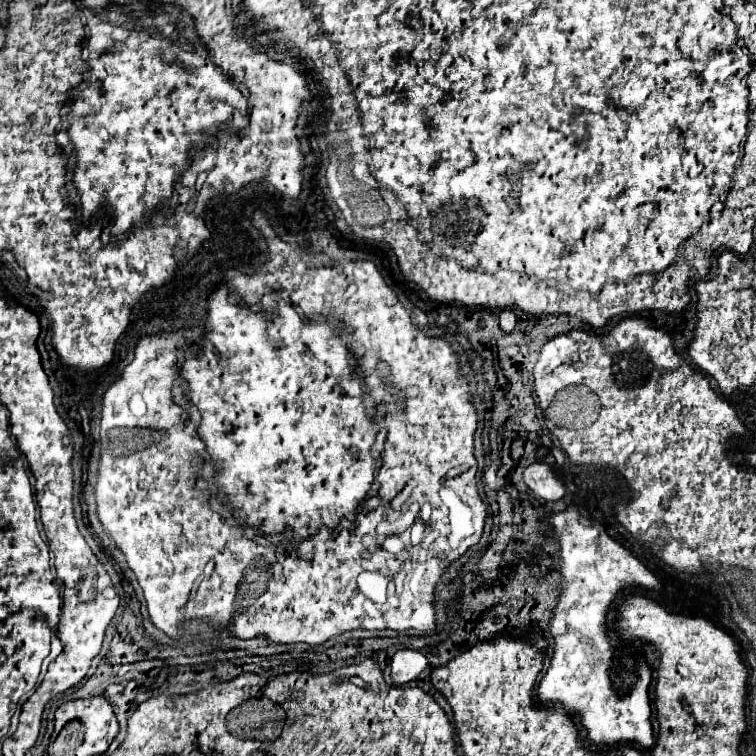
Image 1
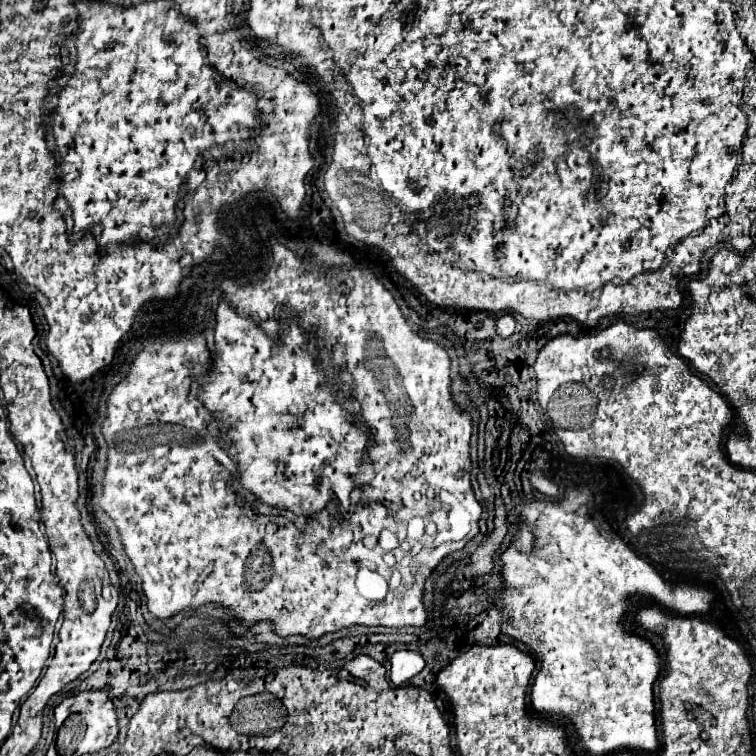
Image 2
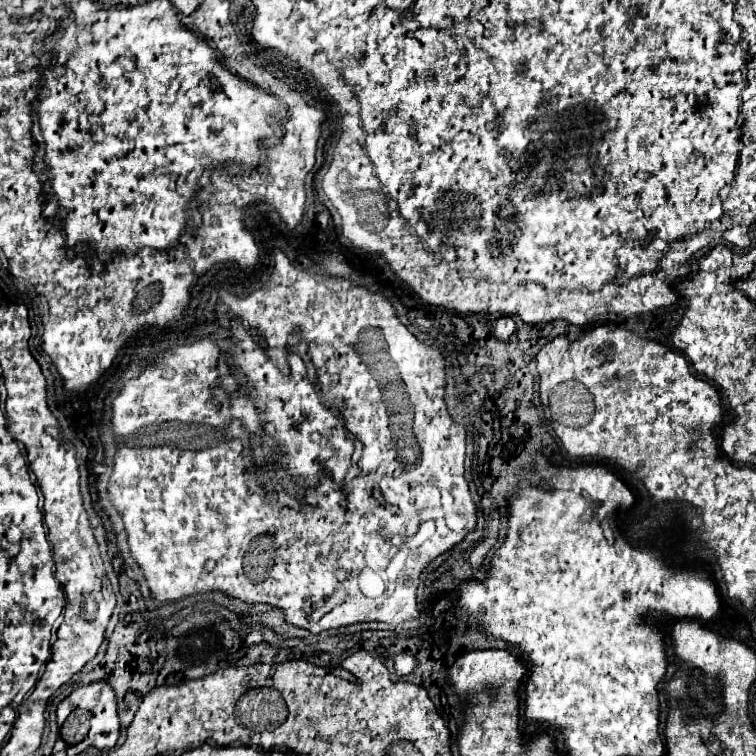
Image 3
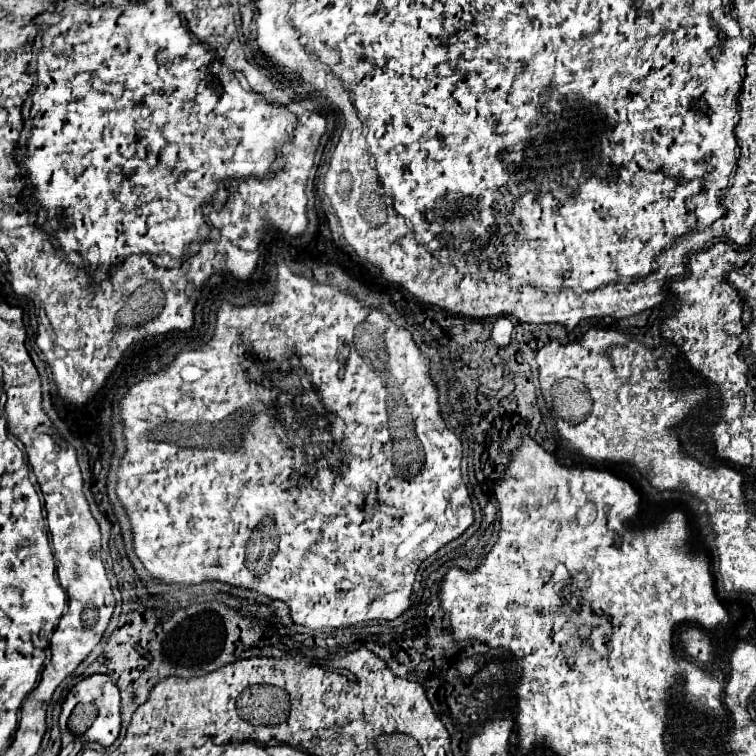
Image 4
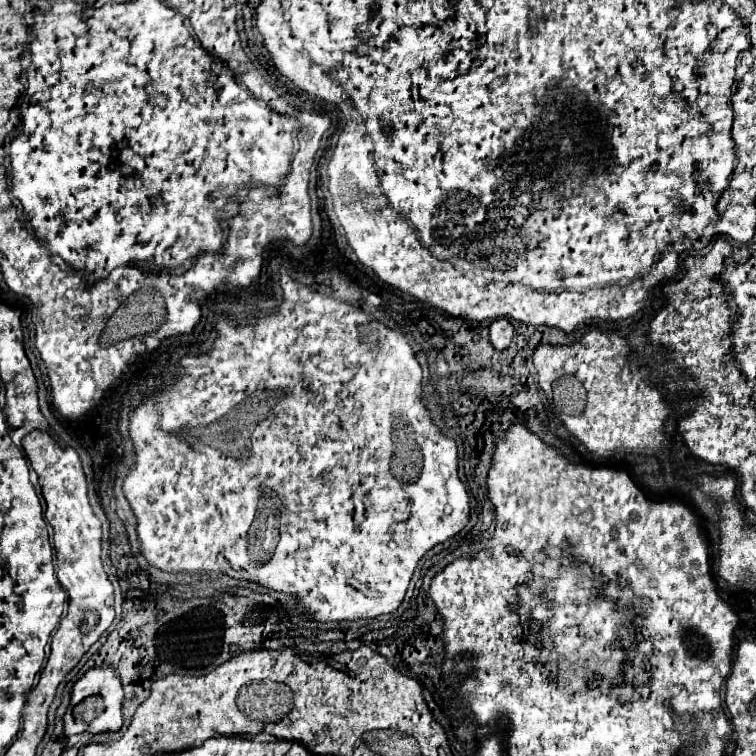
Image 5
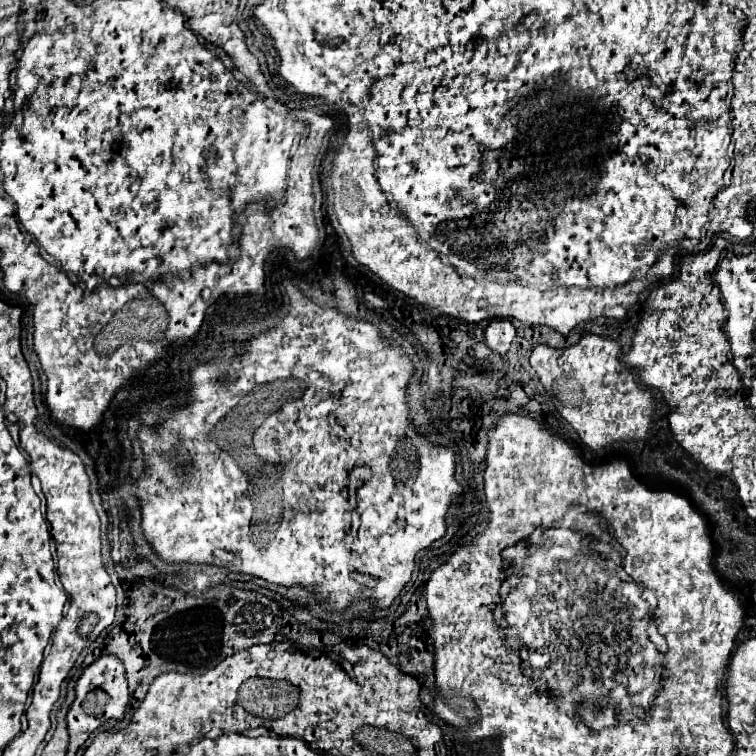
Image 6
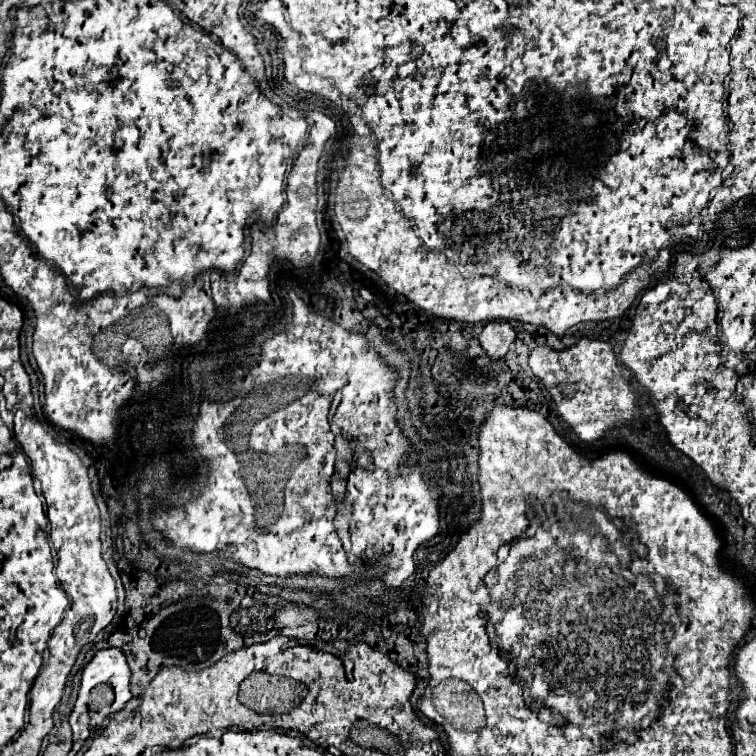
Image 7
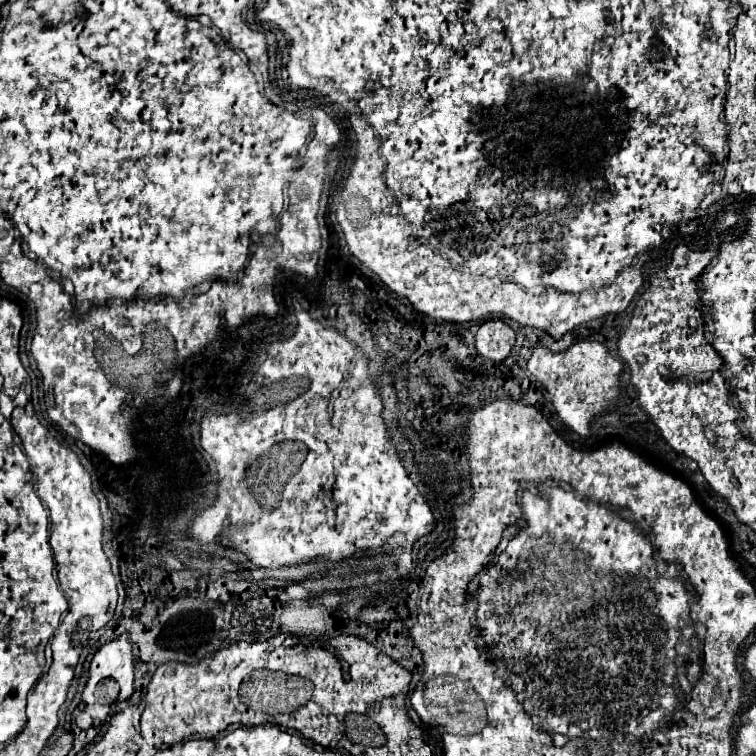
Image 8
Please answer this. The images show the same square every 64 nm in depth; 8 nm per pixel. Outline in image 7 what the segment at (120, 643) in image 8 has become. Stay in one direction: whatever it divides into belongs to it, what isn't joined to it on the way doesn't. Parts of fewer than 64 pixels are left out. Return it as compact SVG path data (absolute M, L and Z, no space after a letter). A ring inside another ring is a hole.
M118 648L100 650L100 652L96 652L96 656L86 664L86 668L84 668L84 672L82 672L82 680L80 680L80 692L78 692L77 701L69 717L74 743L89 737L90 734L86 733L86 729L94 730L102 724L103 718L100 716L100 711L89 711L87 707L90 690L92 690L94 686L98 686L98 684L108 684L108 686L112 686L112 690L114 690L114 694L116 694L116 700L114 700L114 704L108 708L107 715L120 712L120 710L124 708L124 704L132 698L132 694L130 694L130 668L128 668L128 664L126 664L126 656L122 654L122 650L118 650ZM84 712L88 712L90 715L90 727L87 728L80 727L78 722L79 717L81 714L84 714Z

